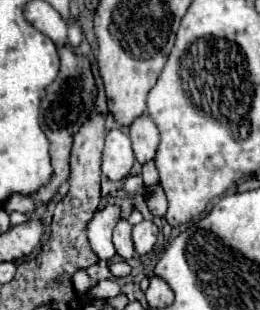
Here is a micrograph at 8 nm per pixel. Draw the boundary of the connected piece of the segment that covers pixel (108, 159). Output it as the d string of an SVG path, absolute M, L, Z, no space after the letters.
M110 129L102 153L102 173L112 181L124 179L134 163L130 137L122 129Z

